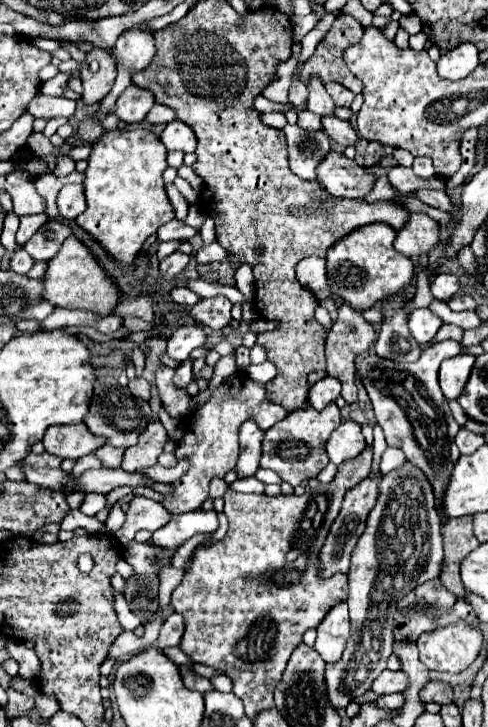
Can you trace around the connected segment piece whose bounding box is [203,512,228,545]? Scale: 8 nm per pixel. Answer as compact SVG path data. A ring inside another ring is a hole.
M217 512L218 520L219 520L219 528L218 530L213 534L213 537L204 542L204 545L211 545L211 543L215 543L215 541L219 541L225 537L228 530L228 520L223 512L219 513Z

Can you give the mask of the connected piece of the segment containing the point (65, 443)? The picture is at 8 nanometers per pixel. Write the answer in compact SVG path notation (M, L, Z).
M85 423L49 427L43 435L45 451L59 455L61 459L79 459L105 445L103 435L93 435Z

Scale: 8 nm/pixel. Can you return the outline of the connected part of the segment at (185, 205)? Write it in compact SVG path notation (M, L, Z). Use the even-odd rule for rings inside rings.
M173 183L167 185L167 195L169 195L169 201L171 201L173 209L175 209L175 219L183 223L185 217L187 217L187 211L189 211L189 201L177 191L177 187Z

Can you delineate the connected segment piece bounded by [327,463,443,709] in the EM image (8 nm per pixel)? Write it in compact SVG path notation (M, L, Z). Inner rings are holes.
M411 463L383 475L377 505L369 513L367 527L359 537L349 569L349 615L351 637L339 665L327 665L327 693L335 709L365 693L385 669L393 643L393 611L397 601L417 585L439 577L443 563L441 519L433 503L429 481Z

